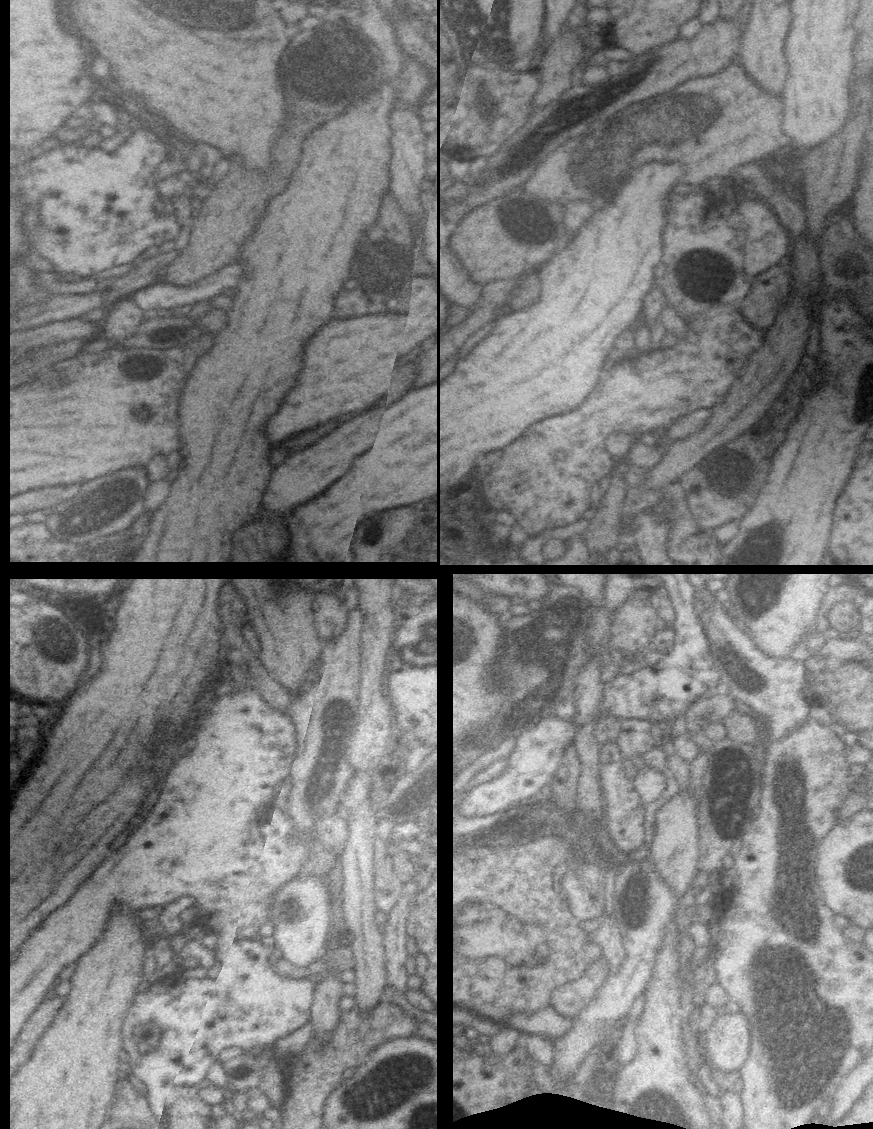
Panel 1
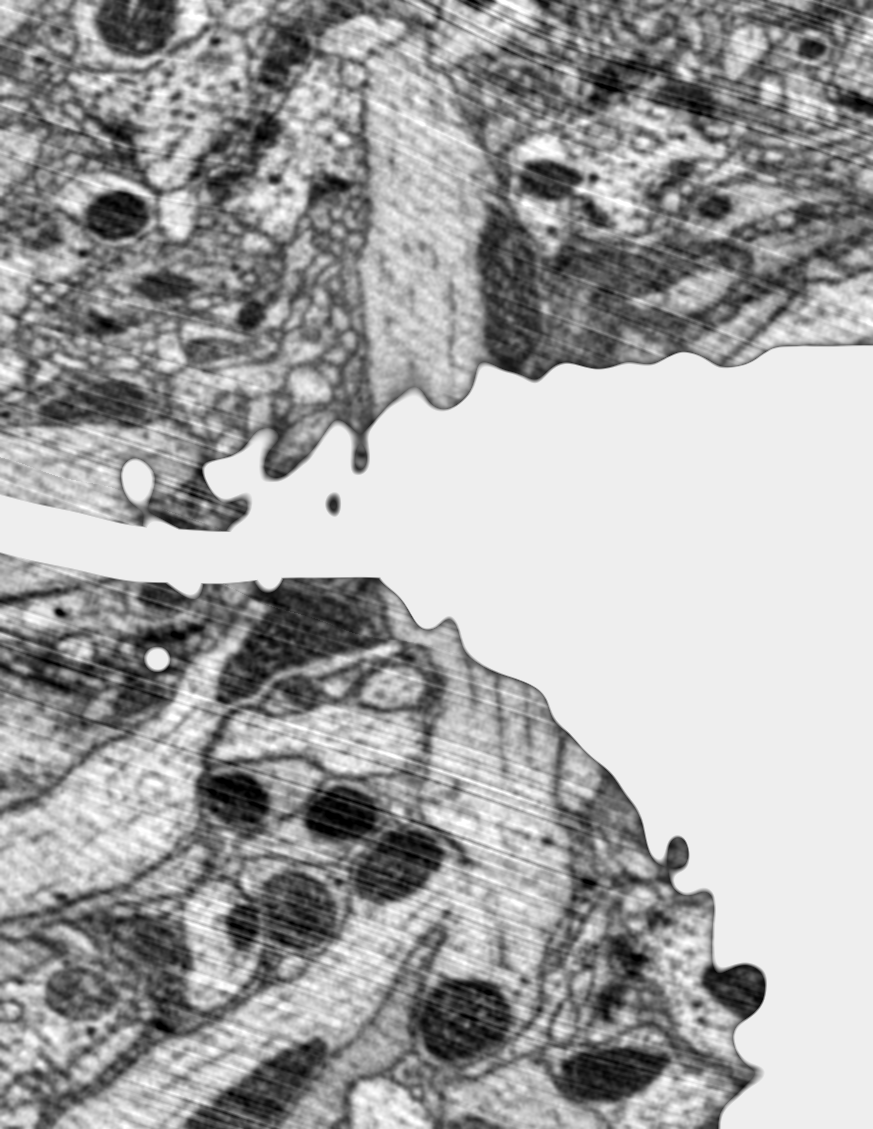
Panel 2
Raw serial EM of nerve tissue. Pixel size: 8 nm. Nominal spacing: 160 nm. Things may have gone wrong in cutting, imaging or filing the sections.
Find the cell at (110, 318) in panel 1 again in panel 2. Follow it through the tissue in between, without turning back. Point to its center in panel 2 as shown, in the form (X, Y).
(639, 898)

